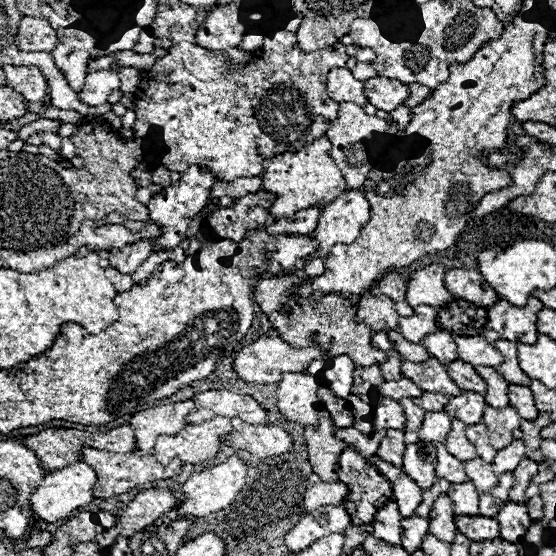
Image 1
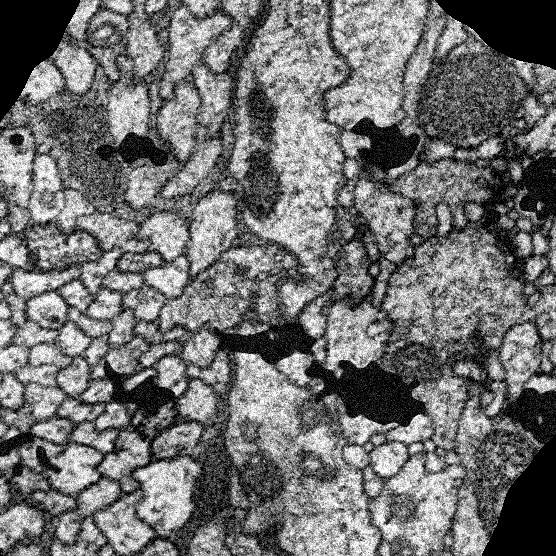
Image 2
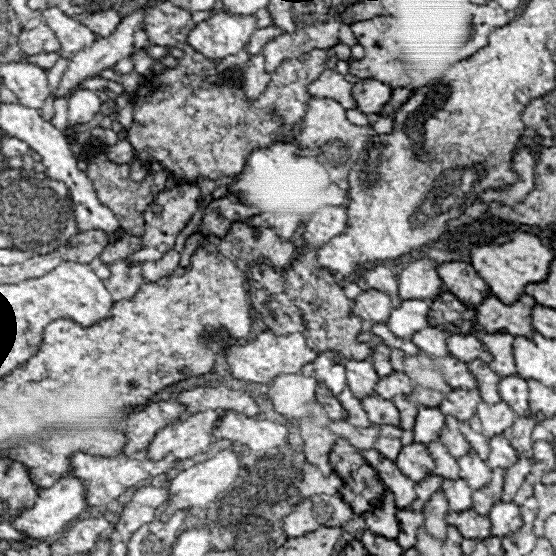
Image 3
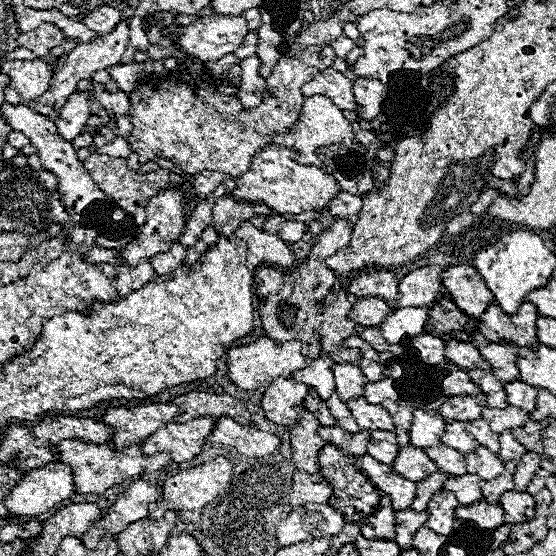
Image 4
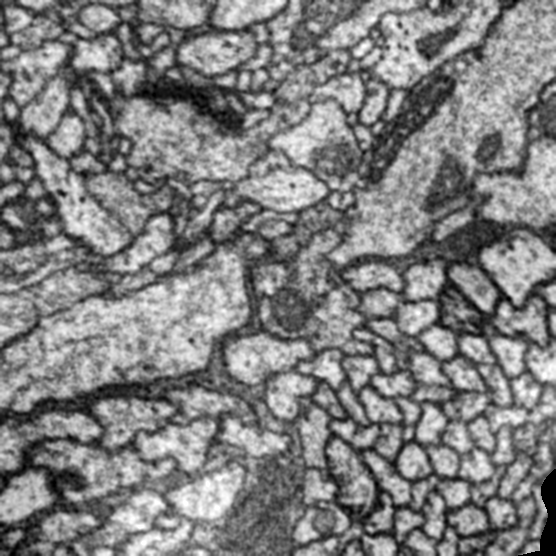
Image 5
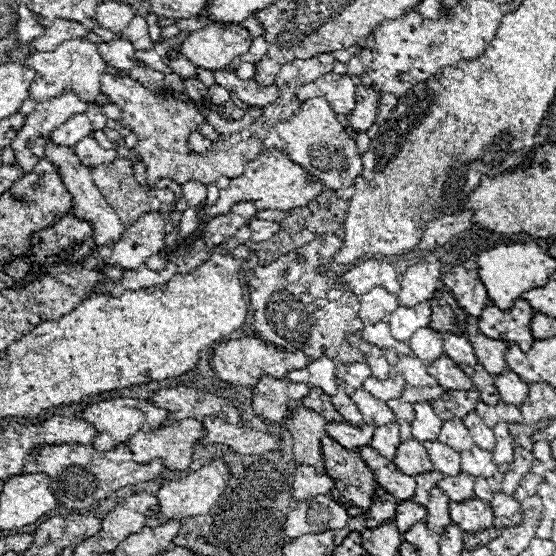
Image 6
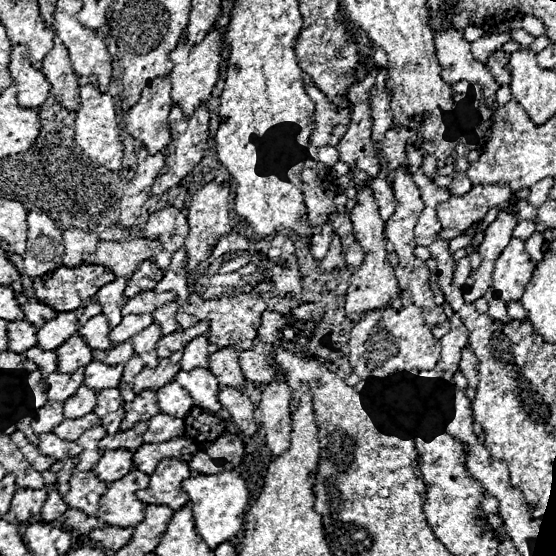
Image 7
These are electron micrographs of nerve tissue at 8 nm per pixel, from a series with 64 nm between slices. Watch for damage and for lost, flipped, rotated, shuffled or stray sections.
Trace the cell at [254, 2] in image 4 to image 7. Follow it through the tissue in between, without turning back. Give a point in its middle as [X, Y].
[548, 296]

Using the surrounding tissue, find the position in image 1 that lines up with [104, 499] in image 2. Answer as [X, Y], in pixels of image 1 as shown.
[555, 321]

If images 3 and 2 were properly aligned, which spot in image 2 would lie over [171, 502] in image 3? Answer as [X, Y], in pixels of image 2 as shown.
[130, 71]

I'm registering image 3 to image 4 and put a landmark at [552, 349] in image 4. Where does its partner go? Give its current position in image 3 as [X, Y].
[546, 339]

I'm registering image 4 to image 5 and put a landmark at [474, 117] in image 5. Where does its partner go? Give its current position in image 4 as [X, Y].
[478, 117]

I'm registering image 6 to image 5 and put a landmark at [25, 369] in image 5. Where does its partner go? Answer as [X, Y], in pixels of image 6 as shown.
[31, 379]

